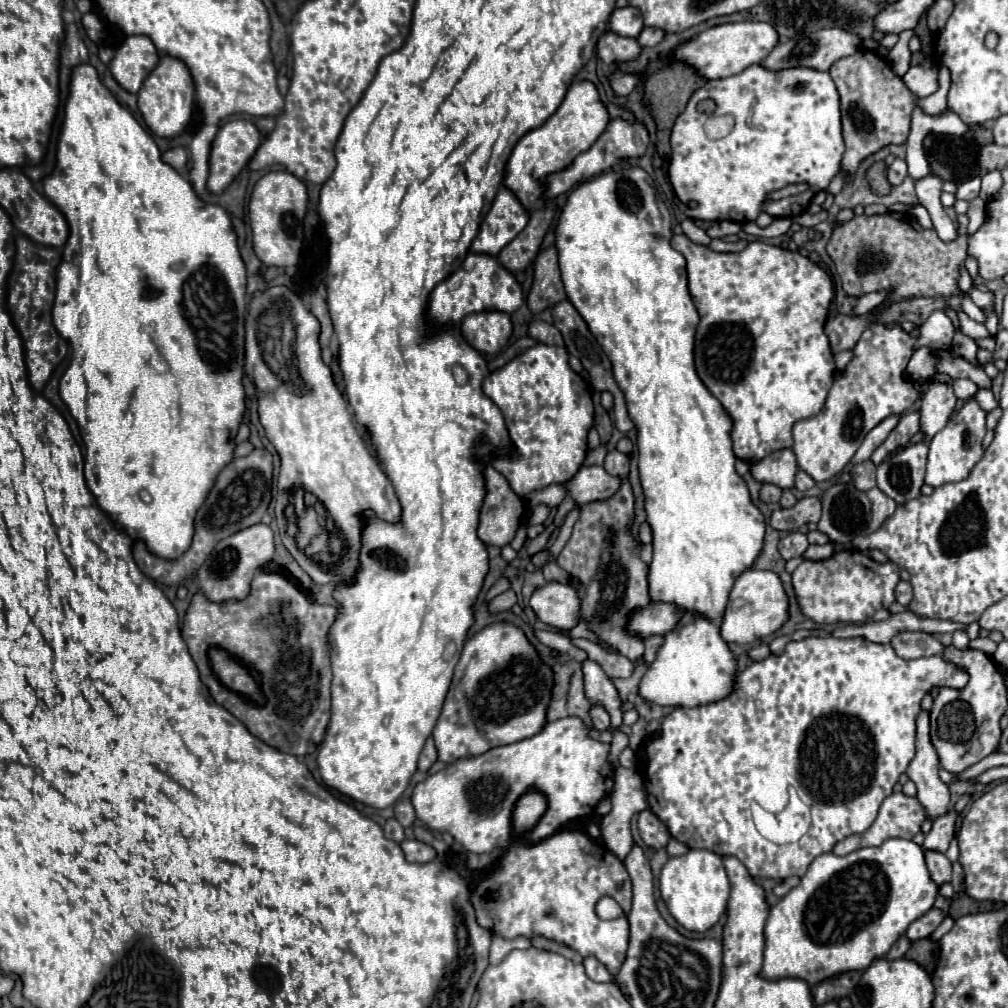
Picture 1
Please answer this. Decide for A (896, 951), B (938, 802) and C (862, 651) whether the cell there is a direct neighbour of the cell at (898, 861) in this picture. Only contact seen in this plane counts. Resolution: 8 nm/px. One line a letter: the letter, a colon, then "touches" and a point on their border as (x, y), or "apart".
A: touches (892, 944)
B: apart
C: touches (814, 859)

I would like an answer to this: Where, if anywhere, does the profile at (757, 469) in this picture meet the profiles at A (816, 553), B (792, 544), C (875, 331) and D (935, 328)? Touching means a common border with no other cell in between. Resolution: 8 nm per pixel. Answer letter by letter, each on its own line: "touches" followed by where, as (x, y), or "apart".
A: apart
B: apart
C: touches (796, 458)
D: apart

